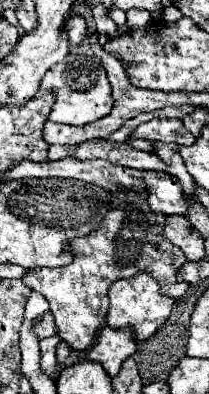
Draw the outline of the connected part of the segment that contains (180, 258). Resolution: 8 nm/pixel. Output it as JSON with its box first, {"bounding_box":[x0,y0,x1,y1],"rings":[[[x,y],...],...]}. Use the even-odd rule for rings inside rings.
{"bounding_box":[22,191,188,351],"rings":[[[116,191],[104,217],[104,223],[86,237],[72,239],[72,263],[58,269],[30,269],[22,283],[32,291],[44,295],[50,303],[50,311],[56,317],[58,335],[76,351],[86,351],[96,337],[96,331],[106,325],[108,287],[126,277],[140,273],[152,275],[166,297],[182,297],[188,291],[188,283],[176,281],[178,269],[186,263],[186,255],[180,247],[164,239],[166,215],[148,207],[146,195],[136,191]]]}

